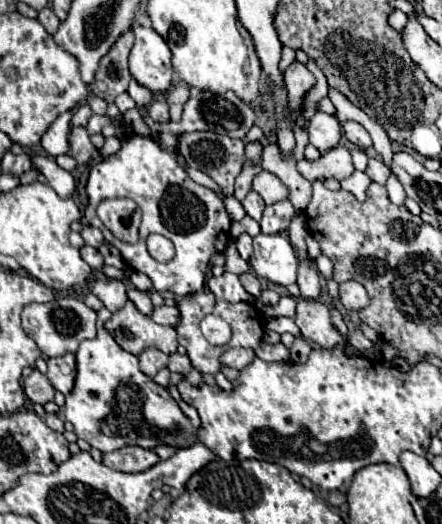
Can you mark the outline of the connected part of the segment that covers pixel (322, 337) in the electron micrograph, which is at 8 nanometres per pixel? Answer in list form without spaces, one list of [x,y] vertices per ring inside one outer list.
[[[298,299],[294,321],[300,327],[304,339],[308,339],[324,349],[334,349],[336,345],[342,343],[342,335],[332,325],[330,311],[318,301]]]

